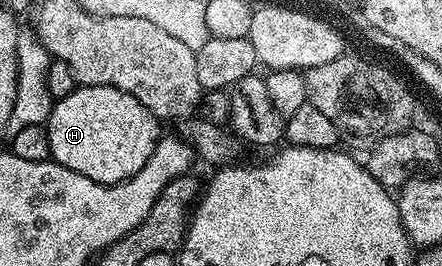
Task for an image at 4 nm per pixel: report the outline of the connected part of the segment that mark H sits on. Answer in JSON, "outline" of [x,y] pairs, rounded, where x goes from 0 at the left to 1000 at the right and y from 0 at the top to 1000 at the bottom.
{"outline":[[[172,320],[163,353],[131,372],[115,402],[115,429],[104,451],[113,605],[138,617],[165,647],[183,647],[183,662],[201,662],[201,677],[253,699],[299,669],[346,586],[346,556],[364,515],[364,459],[314,376],[287,346],[260,327]]]}

